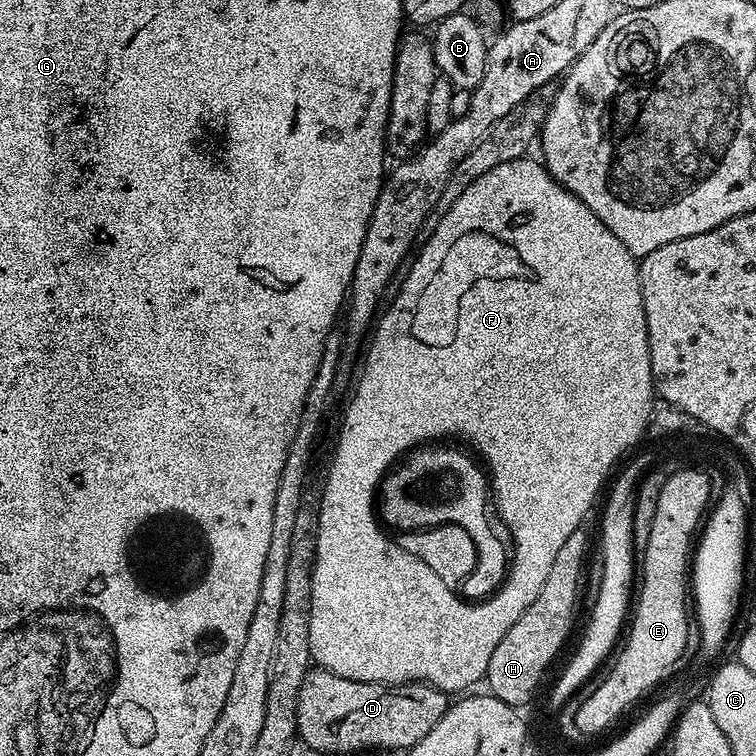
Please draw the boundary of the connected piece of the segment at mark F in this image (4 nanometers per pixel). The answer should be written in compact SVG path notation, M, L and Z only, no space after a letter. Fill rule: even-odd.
M525 158L525 159L523 159L523 160L511 160L511 161L510 161L510 162L502 162L502 166L494 166L494 170L486 170L486 174L482 174L482 178L478 178L478 179L477 179L477 180L475 180L475 181L474 181L474 182L470 182L470 186L466 186L466 190L462 190L462 194L461 194L461 195L460 195L460 197L459 197L459 198L457 198L457 199L456 199L456 201L455 201L455 202L454 202L454 206L450 206L450 207L449 207L449 208L445 208L445 209L443 209L443 212L442 212L442 215L444 215L444 217L442 217L442 218L441 218L441 220L440 220L440 221L438 221L438 222L437 222L437 224L436 224L436 229L434 229L434 230L433 230L433 232L432 232L432 233L430 233L430 234L429 234L429 236L428 236L428 241L426 241L426 242L425 242L425 244L424 244L424 245L422 245L422 244L423 244L423 243L421 243L421 244L420 244L420 245L419 245L419 248L420 248L420 247L421 247L421 248L420 248L420 253L418 253L418 252L419 252L419 248L418 248L418 251L417 251L417 252L416 252L416 253L415 253L415 256L416 256L416 255L417 255L417 256L416 256L416 261L414 261L414 262L413 262L413 264L412 264L412 269L410 269L410 270L409 270L409 272L408 272L408 273L406 273L406 272L407 272L407 271L405 271L405 272L404 272L404 273L403 273L403 276L404 276L404 275L405 275L405 276L404 276L404 281L402 281L402 280L403 280L403 276L402 276L402 279L401 279L401 280L400 280L400 281L399 281L399 284L400 284L400 283L401 283L401 284L400 284L400 289L398 289L398 290L397 290L397 292L396 292L396 297L394 297L394 298L393 298L393 300L392 300L392 305L390 305L390 306L389 306L389 308L388 308L388 309L386 309L386 308L387 308L387 307L385 307L385 308L384 308L384 309L383 309L383 312L382 312L382 315L381 315L381 316L380 316L380 317L379 317L379 319L377 319L377 320L376 320L376 321L375 321L375 324L374 324L374 329L375 329L375 328L376 328L376 333L374 333L374 334L373 334L373 336L372 336L372 345L370 345L370 346L369 346L369 348L368 348L368 357L366 357L366 358L365 358L365 360L364 360L364 369L362 369L362 370L361 370L361 372L360 372L360 381L358 381L358 382L357 382L357 384L356 384L356 393L354 393L354 394L353 394L353 396L352 396L352 401L350 401L350 402L349 402L349 404L348 404L348 409L346 409L346 410L345 410L345 412L344 412L344 425L342 425L342 426L341 426L341 428L340 428L340 437L338 437L338 438L337 438L337 440L336 440L336 453L334 453L334 454L333 454L333 455L332 455L332 456L330 456L330 463L331 463L331 464L333 464L333 466L338 466L338 468L342 468L342 470L346 470L346 472L326 472L326 479L327 479L327 480L328 480L328 481L330 481L330 482L334 482L334 484L338 484L338 486L322 486L322 491L321 491L321 492L320 492L320 494L321 494L321 496L320 496L320 497L318 497L318 503L319 503L319 505L320 505L320 513L319 513L319 514L318 514L318 530L317 530L317 531L316 531L316 561L315 561L315 562L314 562L314 570L313 570L313 571L312 571L312 597L311 597L311 598L310 598L310 654L311 654L311 655L312 655L312 660L313 660L313 661L315 661L315 663L316 663L316 664L317 664L317 665L319 665L319 667L321 667L321 668L325 668L325 669L326 669L326 670L327 670L327 672L333 672L333 673L334 673L334 674L338 674L338 675L339 675L339 676L341 676L341 677L342 677L342 678L350 678L350 679L351 679L351 680L357 680L357 681L358 681L358 682L374 682L374 683L375 683L375 684L411 684L411 683L413 683L413 682L423 682L423 683L425 683L425 684L433 684L433 686L435 686L435 687L436 687L436 688L439 688L439 689L440 689L440 691L442 691L442 692L447 692L447 693L449 693L449 694L455 694L455 692L460 692L460 691L461 691L461 692L460 692L460 693L463 693L463 692L464 692L464 691L465 691L465 690L468 690L468 689L464 689L464 690L463 690L463 688L468 688L468 687L470 687L470 686L471 686L471 684L476 684L476 683L478 683L478 682L479 682L479 680L480 680L480 683L481 683L481 681L483 681L483 680L484 680L484 679L485 679L485 677L487 677L487 675L488 675L488 667L489 667L489 666L490 666L490 658L491 658L491 656L492 656L492 655L494 655L494 649L495 649L495 648L497 648L497 647L498 647L498 642L502 642L502 638L503 638L503 637L504 637L504 635L505 635L505 634L506 634L506 630L510 630L510 626L514 626L514 622L518 622L518 618L522 618L522 614L526 614L526 606L530 606L530 602L534 602L534 598L538 598L538 593L540 593L540 592L541 592L541 591L542 591L542 585L544 585L544 584L545 584L545 582L546 582L546 578L547 578L547 576L549 576L549 574L550 574L550 570L551 570L551 568L552 568L552 567L553 567L553 566L554 566L554 558L558 558L558 554L559 554L559 552L561 552L561 551L562 551L562 546L566 546L566 538L570 538L570 534L574 534L574 533L575 533L575 532L578 532L578 531L581 531L581 528L582 528L582 525L583 525L583 524L580 524L580 523L582 523L582 522L583 522L583 520L584 520L584 519L586 519L586 518L587 518L587 516L588 516L588 511L590 511L590 510L591 510L591 508L592 508L592 503L594 503L594 502L595 502L595 500L596 500L596 495L598 495L598 494L599 494L599 492L600 492L600 487L602 487L602 486L603 486L603 484L604 484L604 479L606 479L606 478L607 478L607 476L608 476L608 471L610 471L610 470L611 470L611 468L612 468L612 467L614 467L614 466L615 466L615 464L616 464L616 459L618 459L618 458L619 458L619 456L620 456L620 455L622 455L622 454L623 454L623 452L624 452L624 451L626 451L626 450L627 450L627 448L632 448L632 447L634 447L634 446L635 446L635 444L636 444L636 443L638 443L638 442L639 442L639 440L640 440L640 435L642 435L642 436L644 436L644 435L645 435L645 433L647 433L647 431L648 431L648 422L649 422L649 420L650 420L650 418L651 418L651 416L652 416L652 412L653 412L653 409L654 409L654 385L653 385L653 383L652 383L652 367L651 367L651 366L650 366L650 346L649 346L649 345L648 345L648 331L647 331L647 330L646 330L646 314L645 314L645 313L644 313L644 303L643 303L643 302L642 302L642 290L641 290L641 289L640 289L640 265L639 265L639 263L638 263L638 260L637 260L637 257L635 257L635 256L632 256L632 255L631 255L631 254L630 254L630 250L626 250L626 246L622 246L622 242L618 242L618 238L614 238L614 234L610 234L610 230L609 230L609 229L608 229L608 228L607 228L607 227L606 227L606 226L605 226L605 225L604 225L604 224L603 224L603 223L602 223L602 221L601 221L601 220L599 220L599 218L598 218L598 217L596 217L596 215L595 215L595 214L594 214L594 210L590 210L590 209L589 209L589 208L587 208L587 207L586 207L586 206L585 206L585 204L583 204L583 203L582 203L582 201L580 201L580 200L579 200L579 199L578 199L578 198L577 198L577 197L576 197L576 195L574 195L574 194L573 194L573 192L568 192L568 191L567 191L567 190L565 190L565 189L564 189L564 187L562 187L562 186L561 186L561 185L560 185L560 184L559 184L559 183L558 183L558 182L557 182L557 180L556 180L556 179L555 179L555 178L553 178L553 176L551 176L551 175L550 175L550 173L548 173L548 170L547 170L547 168L545 168L545 167L544 167L544 165L543 165L543 163L541 163L541 161L540 161L540 160L539 160L539 159L536 159L536 160L532 160L532 159L533 159L533 158ZM396 436L402 436L402 438L406 438L406 441L405 441L405 442L404 442L404 443L403 443L403 444L404 444L404 445L405 445L405 444L416 444L416 443L418 443L418 442L423 442L423 441L425 441L425 439L426 439L426 438L430 438L430 439L432 439L432 440L434 440L434 441L437 441L437 442L447 442L447 441L451 441L451 440L453 440L453 441L463 441L463 443L464 443L464 444L465 444L465 445L467 445L467 447L468 447L468 448L469 448L469 449L471 449L471 451L472 451L472 452L473 452L473 453L475 453L475 455L476 455L476 456L477 456L477 457L479 457L479 459L480 459L480 460L481 460L481 461L482 461L482 464L483 464L483 467L484 467L484 468L485 468L485 469L486 469L486 475L487 475L487 477L488 477L488 479L489 479L489 481L490 481L490 492L491 492L491 495L492 495L492 496L493 496L493 497L494 497L494 508L495 508L495 511L500 511L500 510L506 510L506 518L507 518L507 520L509 520L509 522L510 522L510 523L511 523L511 525L513 525L513 526L514 526L514 531L515 531L515 535L514 535L514 551L515 551L515 557L514 557L514 558L515 558L515 559L516 559L516 567L515 567L515 569L514 569L514 570L513 570L513 572L512 572L512 581L510 581L510 586L509 586L509 588L502 588L502 590L498 590L498 591L497 591L497 592L495 592L495 594L493 594L493 596L490 596L490 597L487 597L487 598L484 598L484 599L481 599L481 601L482 601L482 602L481 602L481 604L467 604L467 602L466 602L466 601L464 601L464 600L459 600L459 598L458 598L458 597L456 597L456 595L457 595L457 593L456 593L456 592L455 592L455 591L453 591L453 589L450 589L450 588L448 588L448 587L447 587L447 586L445 586L445 584L441 584L441 582L440 582L440 579L438 579L438 578L437 578L437 575L436 575L436 574L434 574L434 570L430 570L430 566L429 566L429 565L428 565L428 564L427 564L427 563L426 563L426 562L422 562L422 561L421 561L421 560L420 560L420 559L419 559L419 558L402 558L402 557L400 557L400 556L399 556L399 555L398 555L398 553L397 553L397 551L396 551L396 548L392 548L392 547L390 547L390 548L388 548L388 543L387 543L387 542L386 542L386 541L385 541L385 540L384 540L384 536L380 536L380 532L376 532L376 524L372 524L372 508L368 508L368 500L372 500L372 484L376 484L376 476L380 476L380 468L384 468L384 464L387 464L387 462L388 462L388 460L389 460L389 458L390 458L390 452L391 452L391 450L388 450L388 449L387 449L387 450L382 450L382 446L380 446L380 440L388 440L388 441L390 441L390 442L391 442L391 444L392 444L392 445L394 445L394 438L396 438Z

